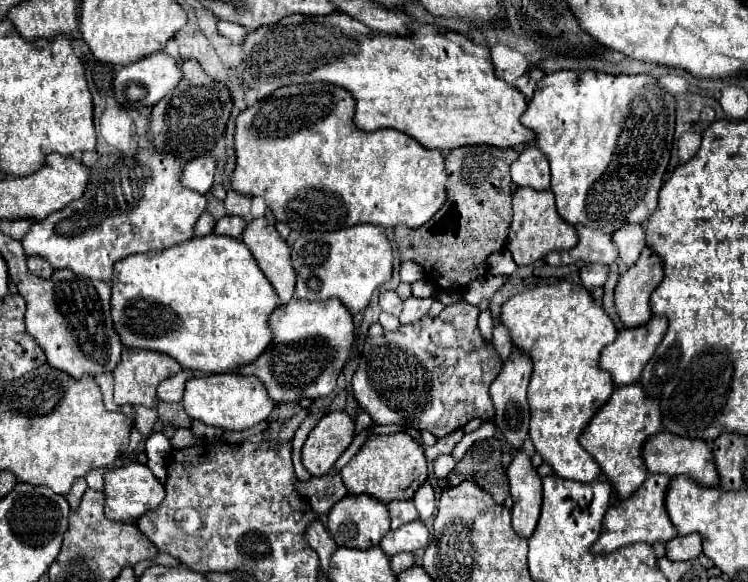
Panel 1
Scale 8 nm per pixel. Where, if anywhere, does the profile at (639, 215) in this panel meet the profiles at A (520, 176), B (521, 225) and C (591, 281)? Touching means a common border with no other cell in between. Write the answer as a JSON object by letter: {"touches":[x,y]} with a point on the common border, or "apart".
{"A":{"touches":[546,161]},"B":{"touches":[558,214]},"C":"apart"}

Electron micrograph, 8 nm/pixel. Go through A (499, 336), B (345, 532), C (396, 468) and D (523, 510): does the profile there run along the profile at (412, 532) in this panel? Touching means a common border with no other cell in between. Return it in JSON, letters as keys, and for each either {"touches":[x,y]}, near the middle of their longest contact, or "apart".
{"A":"apart","B":{"touches":[383,537]},"C":"apart","D":"apart"}

